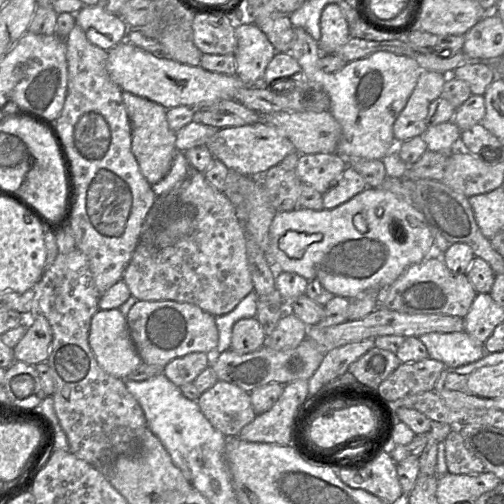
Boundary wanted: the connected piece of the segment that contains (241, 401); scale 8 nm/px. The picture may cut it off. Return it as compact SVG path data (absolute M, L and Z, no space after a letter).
M218 380L213 387L200 394L196 403L213 428L226 438L237 436L242 428L252 422L256 416L249 393L224 381Z

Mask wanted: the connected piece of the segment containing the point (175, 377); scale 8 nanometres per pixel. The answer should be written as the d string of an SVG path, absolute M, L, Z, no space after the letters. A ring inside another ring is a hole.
M193 352L183 357L175 358L163 367L162 374L175 386L180 387L185 384L193 383L196 377L212 361L212 355Z

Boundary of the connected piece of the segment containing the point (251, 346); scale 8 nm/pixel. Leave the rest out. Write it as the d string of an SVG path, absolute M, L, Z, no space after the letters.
M256 317L242 318L232 328L230 349L247 354L260 349L265 345L266 335Z

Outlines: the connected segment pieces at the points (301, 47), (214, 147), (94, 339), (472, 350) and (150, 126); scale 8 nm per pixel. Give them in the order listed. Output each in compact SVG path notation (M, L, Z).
M294 27L293 39L292 39L292 47L289 50L289 52L287 52L286 54L290 54L292 57L294 57L297 60L297 62L299 63L299 65L301 66L301 68L303 70L303 73L304 73L306 79L316 82L318 84L321 84L325 88L325 90L328 92L328 94L330 96L330 110L329 111L341 126L341 137L337 144L336 153L343 156L346 159L364 158L364 159L369 159L369 160L373 160L373 159L382 160L386 156L387 151L391 147L393 140L395 138L394 134L393 134L393 125L394 125L397 117L401 113L401 111L406 106L407 101L408 101L409 97L411 96L411 94L417 84L419 76L421 75L421 73L423 71L428 71L428 70L423 70L419 66L419 64L412 58L409 58L407 56L396 55L396 54L393 54L393 53L387 52L387 51L380 51L380 52L376 52L366 58L348 62L345 65L345 67L343 69L341 69L340 71L337 71L335 73L325 73L324 71L322 71L319 68L319 59L324 54L321 53L319 46L318 46L318 42L316 40L314 40L311 37L311 35L308 34L303 28L295 28L295 27Z
M263 121L218 129L205 146L212 156L220 160L229 170L251 177L262 176L269 168L278 165L288 154L296 151L288 138Z
M118 308L99 309L93 315L89 345L100 368L117 379L124 380L142 362Z
M465 331L427 333L419 337L426 346L428 357L440 361L447 368L457 368L482 359L487 353L484 345Z
M122 91L122 100L131 124L132 152L146 180L151 185L156 184L171 169L174 156L177 152L175 147L176 132L171 130L167 122L167 109L158 103L126 91Z

